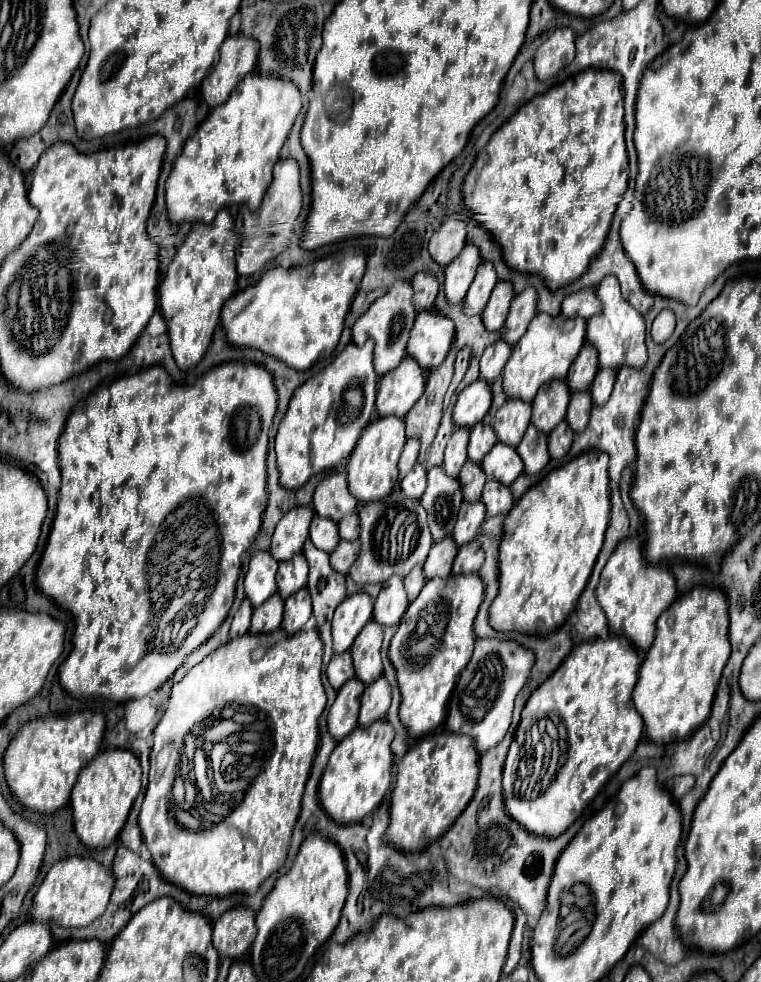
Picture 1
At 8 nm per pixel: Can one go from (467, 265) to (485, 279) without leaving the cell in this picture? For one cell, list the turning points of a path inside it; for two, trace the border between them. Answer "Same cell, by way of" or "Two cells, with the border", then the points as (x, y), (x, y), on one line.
Two cells, with the border (464, 302), (465, 297), (469, 292), (469, 287), (471, 286), (471, 283), (475, 278), (477, 269), (479, 268), (479, 265), (482, 263), (482, 261)

